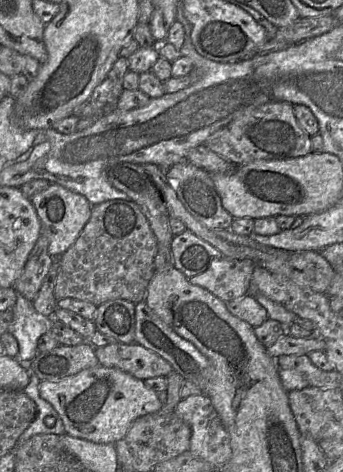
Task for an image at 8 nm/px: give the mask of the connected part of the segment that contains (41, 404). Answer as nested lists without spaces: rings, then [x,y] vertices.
[[[36,374],[31,375],[29,384],[22,390],[35,403],[36,417],[18,439],[18,444],[24,443],[37,434],[65,434],[65,427],[61,418],[53,406],[39,394],[38,385],[40,382],[41,380]]]

